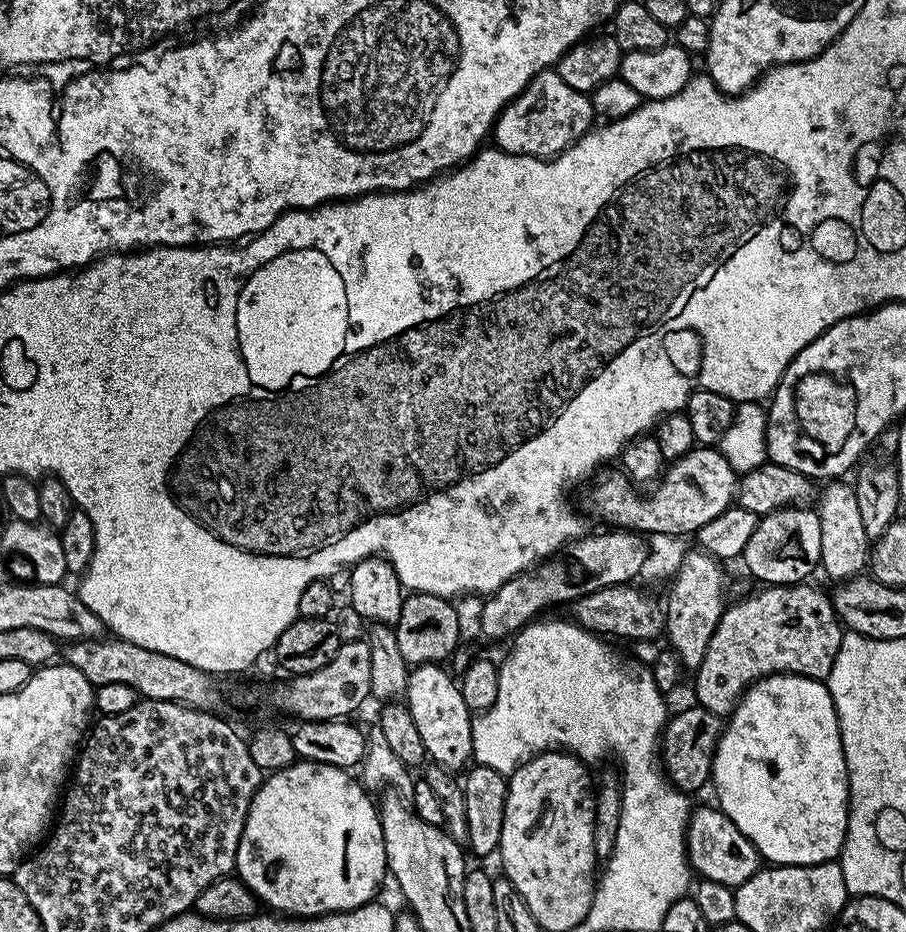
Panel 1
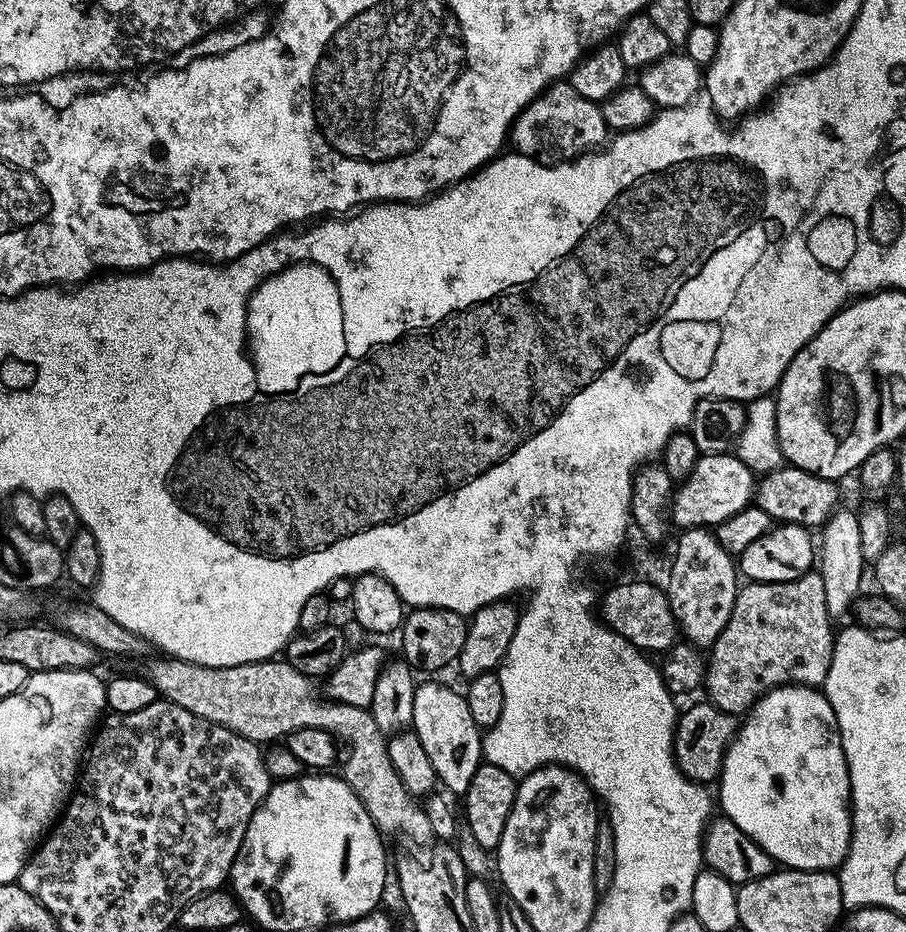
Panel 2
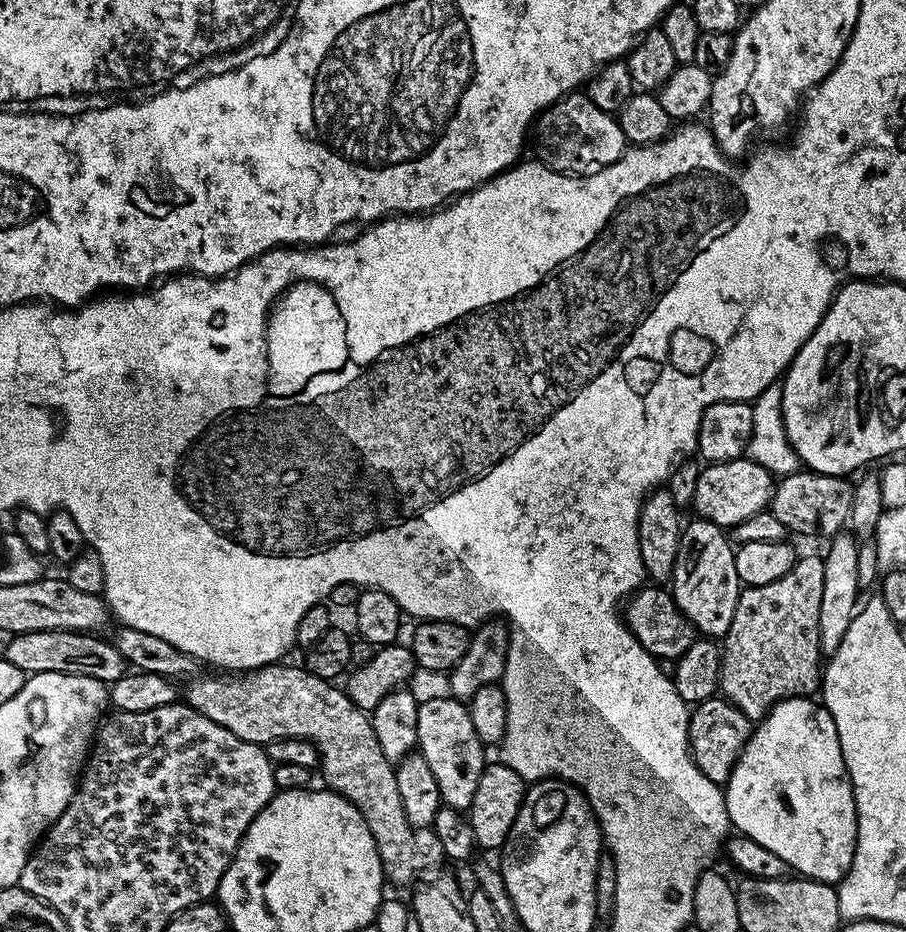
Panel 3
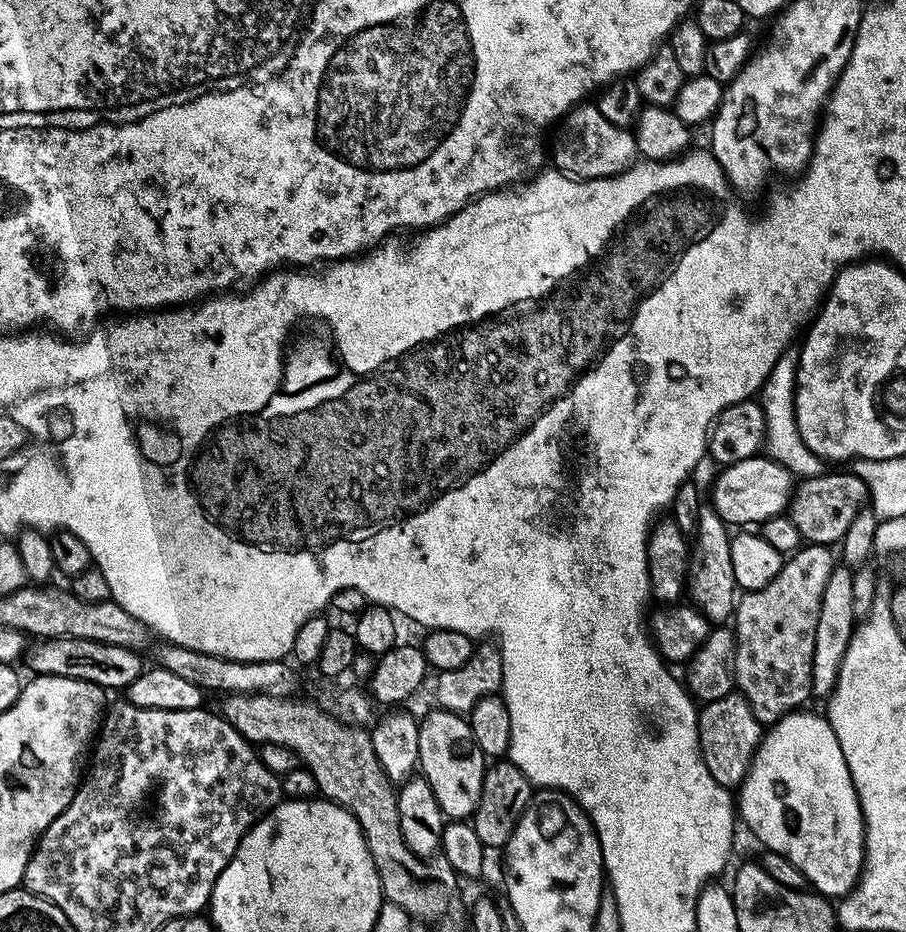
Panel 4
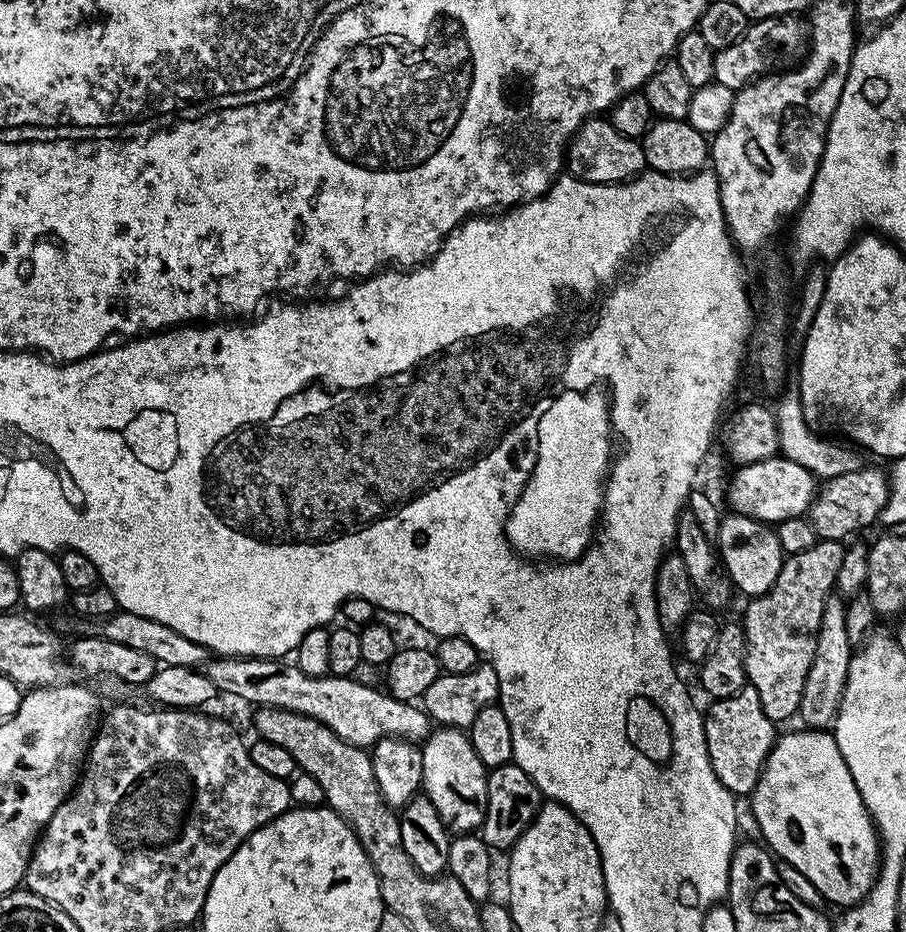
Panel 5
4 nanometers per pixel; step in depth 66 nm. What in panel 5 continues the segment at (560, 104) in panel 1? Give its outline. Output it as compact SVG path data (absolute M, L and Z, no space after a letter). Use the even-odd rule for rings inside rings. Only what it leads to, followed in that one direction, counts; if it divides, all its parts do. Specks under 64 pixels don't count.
M611 119L587 120L568 142L566 153L567 175L587 184L627 184L645 171L644 145L614 130Z

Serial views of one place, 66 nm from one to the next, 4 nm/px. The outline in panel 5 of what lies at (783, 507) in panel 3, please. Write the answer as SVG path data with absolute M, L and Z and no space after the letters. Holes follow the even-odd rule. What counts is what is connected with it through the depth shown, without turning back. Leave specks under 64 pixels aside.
M867 466L856 473L840 474L819 485L812 505L808 507L806 519L811 522L817 537L822 540L847 541L855 537L859 528L868 528L879 521L883 508L888 502L889 473L883 468Z

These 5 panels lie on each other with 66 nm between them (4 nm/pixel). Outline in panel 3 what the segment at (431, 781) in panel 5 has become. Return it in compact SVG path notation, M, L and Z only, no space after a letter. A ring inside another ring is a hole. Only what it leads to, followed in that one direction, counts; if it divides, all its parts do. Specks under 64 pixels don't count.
M443 695L420 704L416 743L438 782L441 801L457 810L466 810L473 802L478 778L486 763L486 748L481 744L478 734L474 734L467 703L451 695Z

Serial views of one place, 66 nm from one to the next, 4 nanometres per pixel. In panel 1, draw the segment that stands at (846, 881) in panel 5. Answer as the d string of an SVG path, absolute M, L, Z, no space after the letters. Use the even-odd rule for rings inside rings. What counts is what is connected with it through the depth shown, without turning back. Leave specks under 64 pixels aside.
M775 672L773 676L764 676L757 680L743 696L739 704L727 717L723 725L720 741L714 754L712 763L711 787L716 787L716 796L720 811L724 812L750 838L750 842L756 848L761 857L764 856L769 865L782 864L824 864L827 860L836 860L844 849L844 839L848 833L848 771L846 770L846 758L842 750L842 738L840 737L840 723L836 707L832 701L832 695L827 683L822 680L811 680L805 676L795 676L789 672Z

